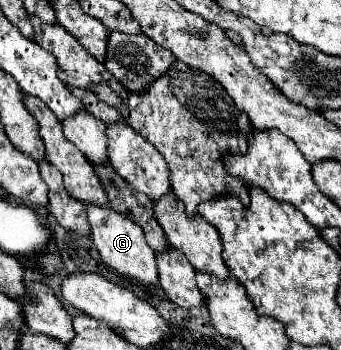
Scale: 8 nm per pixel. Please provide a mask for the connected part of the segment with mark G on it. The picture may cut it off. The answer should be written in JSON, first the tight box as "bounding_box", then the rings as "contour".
{"bounding_box":[87,205,159,285],"contour":[[[87,205],[87,217],[91,223],[91,241],[97,247],[101,259],[119,271],[123,277],[137,281],[139,285],[157,285],[159,273],[157,273],[157,261],[153,249],[147,245],[143,237],[143,229],[135,225],[131,219],[119,215],[111,207],[99,207],[99,205]]]}

